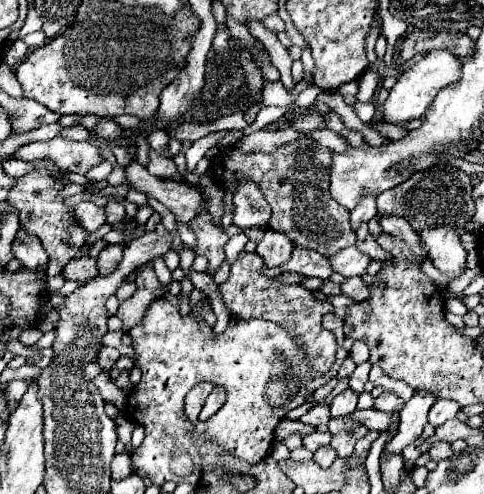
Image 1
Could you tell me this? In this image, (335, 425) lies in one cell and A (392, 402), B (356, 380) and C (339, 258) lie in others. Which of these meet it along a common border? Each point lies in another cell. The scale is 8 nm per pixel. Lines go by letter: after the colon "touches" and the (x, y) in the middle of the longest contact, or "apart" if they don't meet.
A: apart
B: apart
C: apart

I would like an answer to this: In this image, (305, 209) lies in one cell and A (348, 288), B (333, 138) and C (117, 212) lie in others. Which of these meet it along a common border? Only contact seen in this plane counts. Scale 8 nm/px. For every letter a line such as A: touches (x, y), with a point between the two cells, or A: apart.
A: apart
B: touches (325, 147)
C: apart

